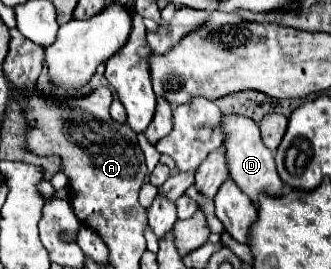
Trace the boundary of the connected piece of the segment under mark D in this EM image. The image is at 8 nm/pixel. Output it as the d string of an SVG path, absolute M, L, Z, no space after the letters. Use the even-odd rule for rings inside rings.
M223 115L221 129L223 129L223 149L225 149L225 157L227 157L227 167L229 167L231 179L241 187L241 191L247 193L253 203L257 201L259 193L281 195L283 181L279 179L279 175L275 171L273 151L267 149L259 137L257 123L245 115Z

